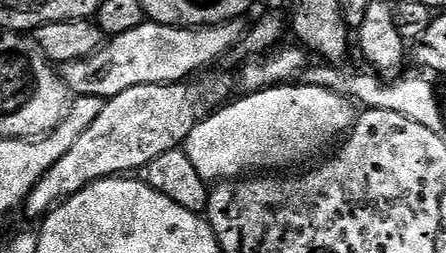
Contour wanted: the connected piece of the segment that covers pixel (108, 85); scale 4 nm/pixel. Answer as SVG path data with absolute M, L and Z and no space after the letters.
M238 18L225 24L210 24L207 28L176 28L146 22L102 43L87 58L60 65L59 75L74 97L94 96L103 102L115 94L123 94L123 90L131 90L131 86L179 84L205 70L200 68L215 63L232 48L236 49L247 32L245 22Z

